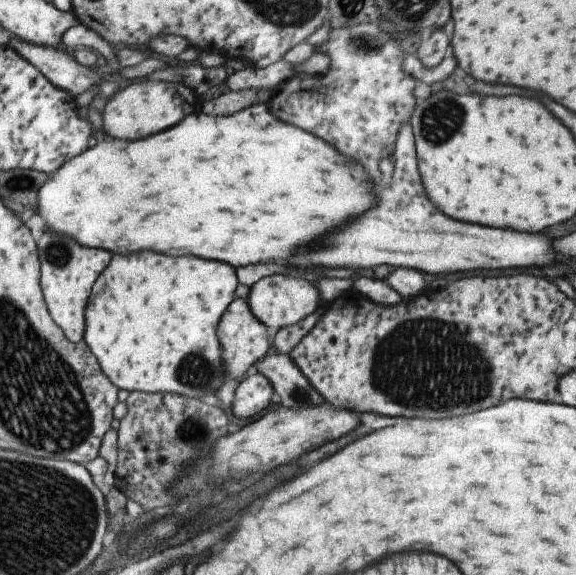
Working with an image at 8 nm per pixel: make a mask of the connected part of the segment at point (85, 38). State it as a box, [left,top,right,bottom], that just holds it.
[60,26,121,71]

